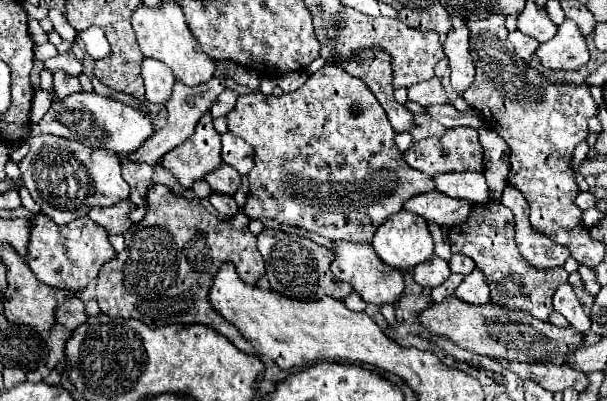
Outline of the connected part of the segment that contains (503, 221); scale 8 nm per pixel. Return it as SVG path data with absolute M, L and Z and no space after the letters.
M487 202L487 206L475 206L467 222L459 228L451 228L447 236L451 250L467 254L473 258L475 266L485 272L487 284L491 288L491 302L505 306L509 310L525 310L539 320L547 320L553 312L553 294L567 282L567 270L561 268L561 276L547 276L545 270L535 270L517 248L513 214L501 202Z

